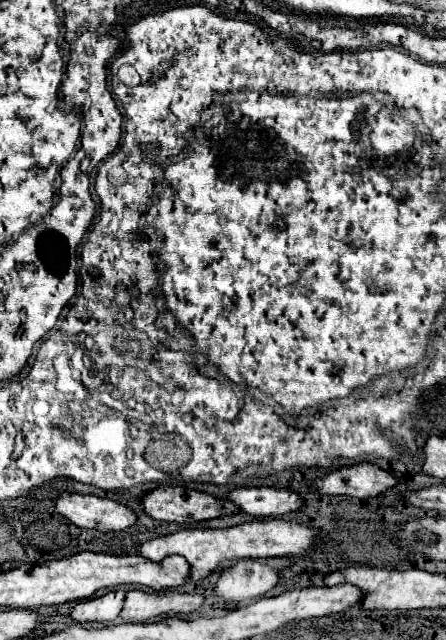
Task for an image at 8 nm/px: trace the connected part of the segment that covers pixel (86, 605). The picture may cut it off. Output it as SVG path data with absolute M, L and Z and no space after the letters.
M110 591L104 597L80 601L70 611L70 619L76 623L112 623L124 605L124 591Z

